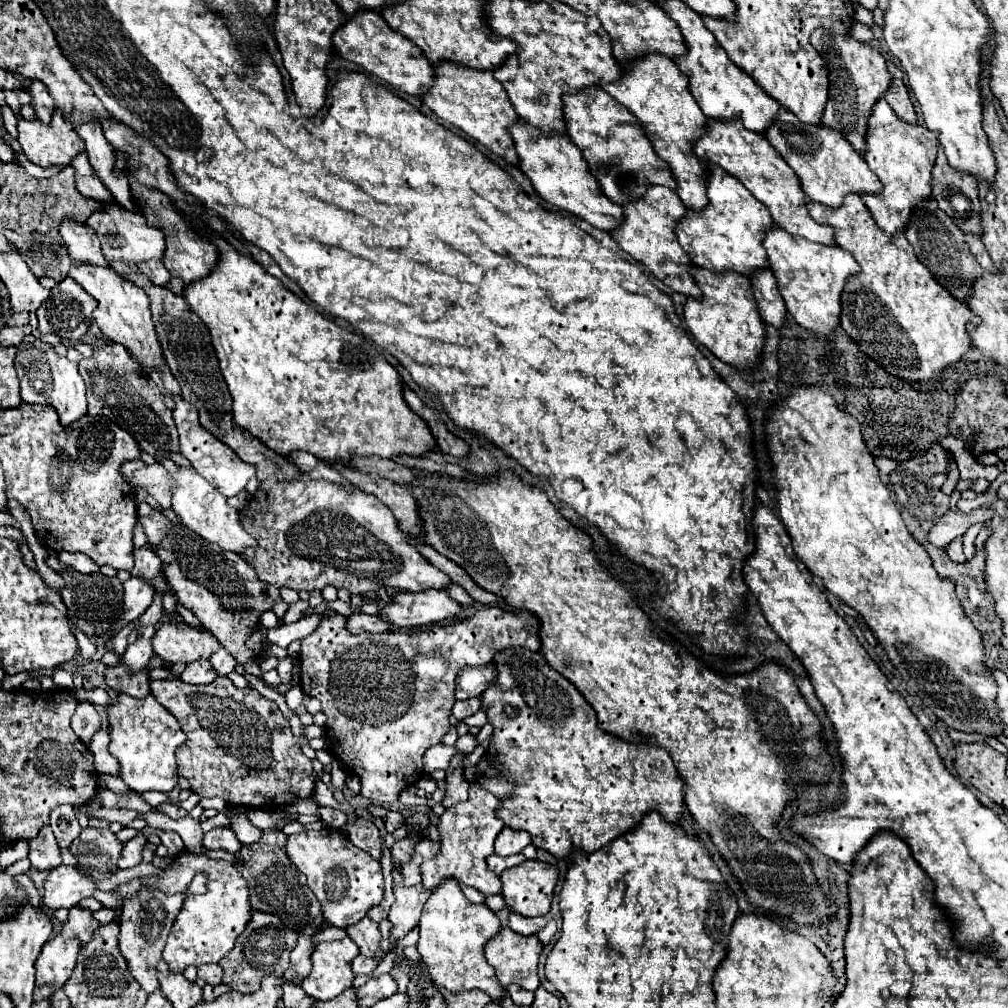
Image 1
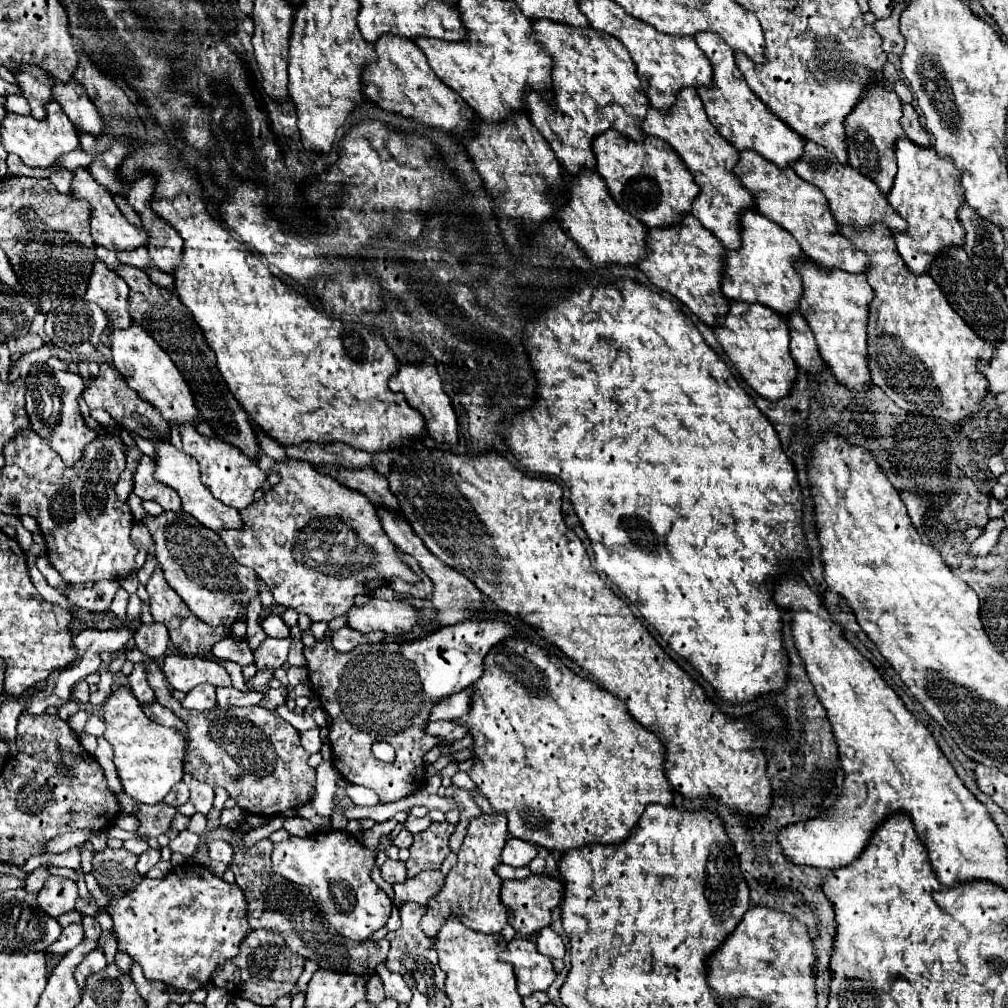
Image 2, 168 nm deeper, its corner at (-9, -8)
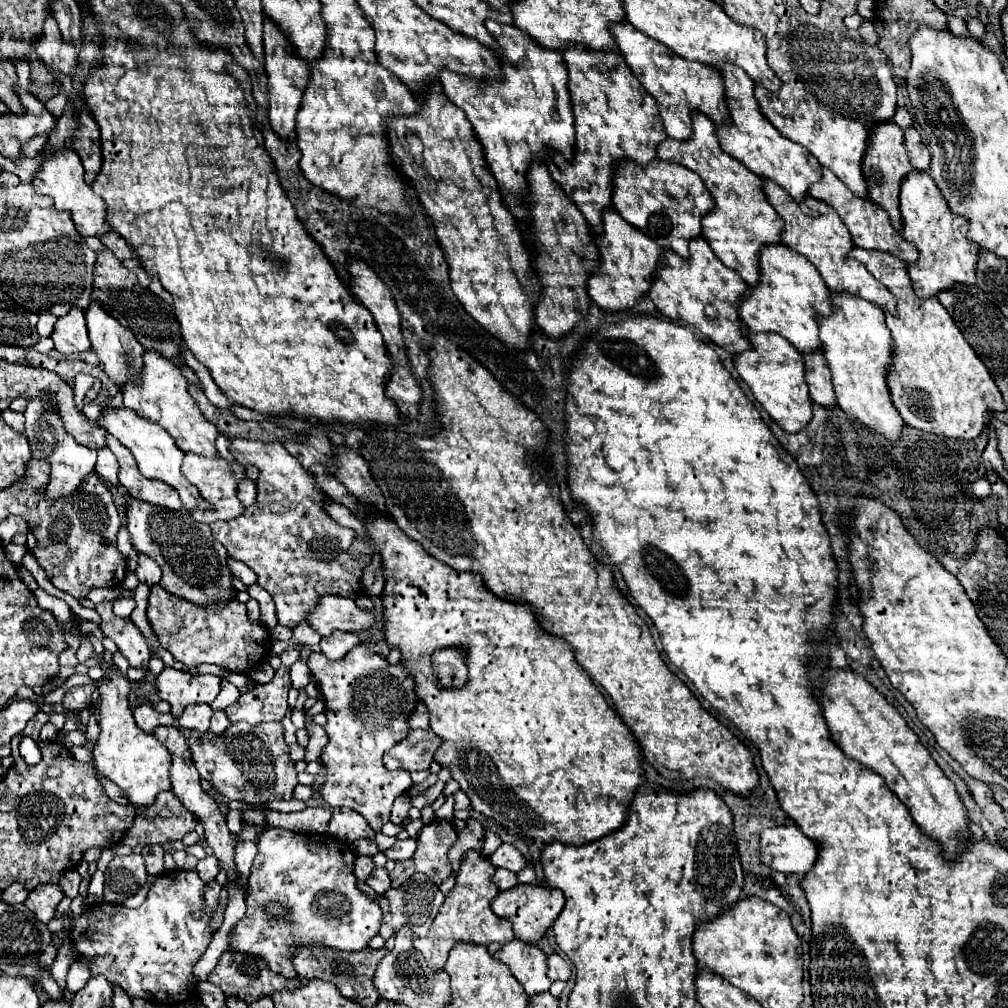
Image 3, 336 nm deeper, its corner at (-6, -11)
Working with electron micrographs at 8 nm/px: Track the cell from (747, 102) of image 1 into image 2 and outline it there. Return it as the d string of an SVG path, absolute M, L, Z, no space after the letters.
M699 33L695 41L713 67L713 85L701 85L697 87L697 93L703 99L705 113L715 129L739 151L753 149L777 167L787 167L791 161L797 161L803 153L803 139L779 117L775 117L775 113L771 113L771 109L767 109L767 105L763 105L763 101L749 89L735 65L733 49L721 37L715 37L715 33Z

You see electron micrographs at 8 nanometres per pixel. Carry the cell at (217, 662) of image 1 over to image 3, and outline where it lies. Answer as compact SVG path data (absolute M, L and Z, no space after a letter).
M218 710L218 712L214 712L214 716L212 716L212 724L210 724L210 730L212 730L212 734L216 734L216 736L220 736L220 734L224 734L224 730L228 728L228 716L224 716L224 710Z

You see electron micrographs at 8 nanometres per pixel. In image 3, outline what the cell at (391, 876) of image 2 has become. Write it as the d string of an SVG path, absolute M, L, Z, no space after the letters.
M374 868L374 870L370 872L366 884L368 884L374 892L378 892L378 894L386 892L386 890L390 888L390 878L388 878L386 868Z

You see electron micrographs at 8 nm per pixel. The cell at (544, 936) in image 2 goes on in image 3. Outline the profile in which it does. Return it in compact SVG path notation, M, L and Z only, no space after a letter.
M550 954L548 956L548 976L552 980L564 980L566 982L570 978L568 962L562 956L558 956L558 954Z

